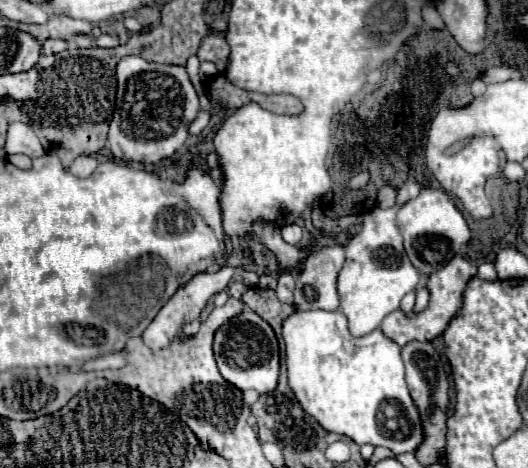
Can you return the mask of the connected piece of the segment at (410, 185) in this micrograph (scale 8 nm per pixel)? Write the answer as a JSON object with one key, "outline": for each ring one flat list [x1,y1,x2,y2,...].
{"outline":[[412,177,404,183,398,191,398,203,390,209,374,207,370,213,364,215,364,223,358,233,346,243,346,261,338,275,338,295,340,295,340,311,350,321,350,333,354,337,368,335,376,327,380,327,382,319,396,311,402,297,416,289,420,273,410,263,404,247,402,237,396,227,396,211,402,203,414,199,420,193,420,185]]}

